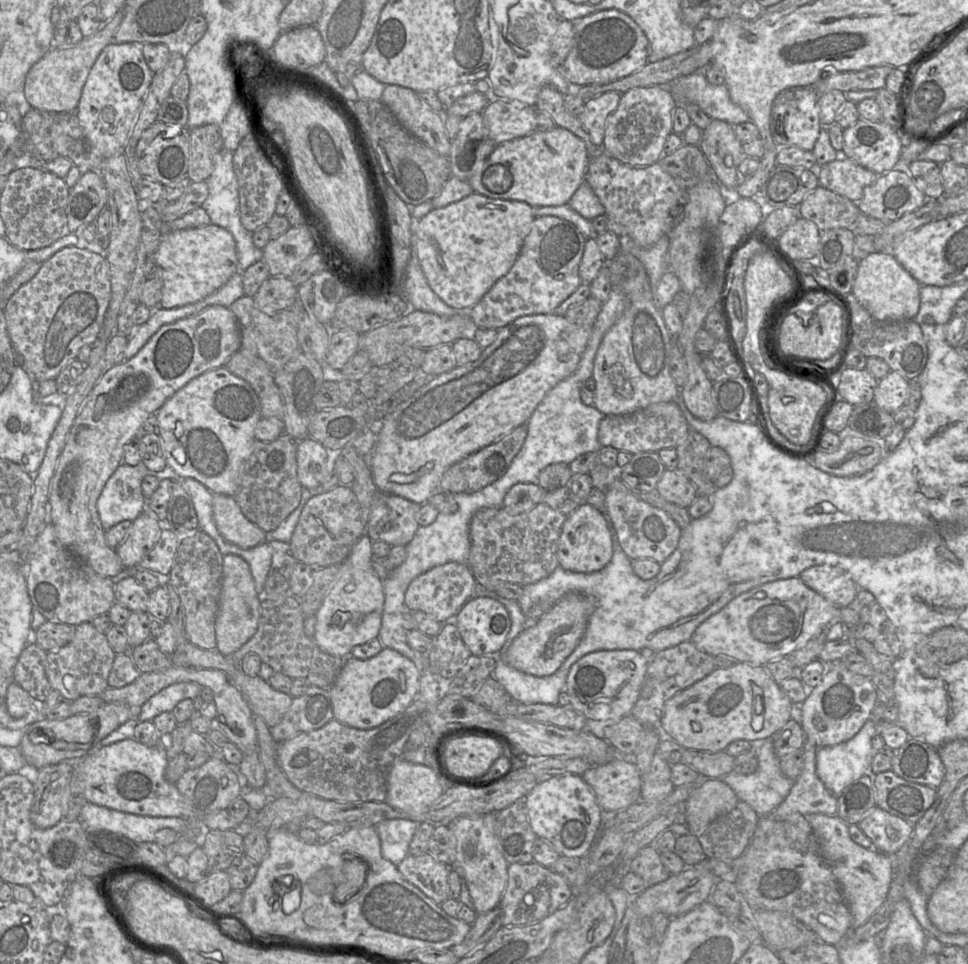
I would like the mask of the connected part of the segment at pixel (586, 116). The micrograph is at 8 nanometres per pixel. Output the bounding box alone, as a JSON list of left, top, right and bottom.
[577,91,622,146]

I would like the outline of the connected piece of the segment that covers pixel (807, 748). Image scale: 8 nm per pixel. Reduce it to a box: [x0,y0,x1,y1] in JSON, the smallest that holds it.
[767,738,837,819]

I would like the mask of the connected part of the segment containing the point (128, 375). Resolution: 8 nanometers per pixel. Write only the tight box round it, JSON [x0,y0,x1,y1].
[49,305,241,578]

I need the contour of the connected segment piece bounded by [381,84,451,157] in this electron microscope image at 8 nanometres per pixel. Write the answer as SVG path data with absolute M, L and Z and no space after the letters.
M387 84L381 101L401 126L439 154L447 156L451 139L447 135L442 113L432 110L417 92L410 88Z

